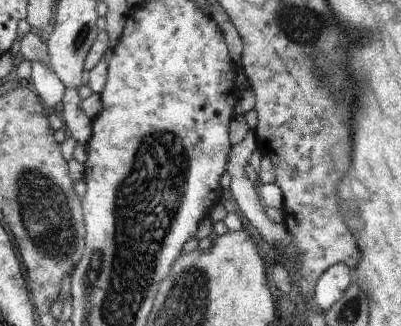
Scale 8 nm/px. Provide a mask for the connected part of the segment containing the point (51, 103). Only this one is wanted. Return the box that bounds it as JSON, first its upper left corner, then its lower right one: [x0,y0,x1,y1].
[30,61,67,113]

